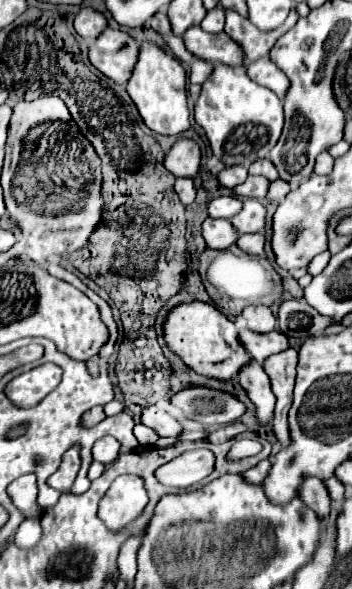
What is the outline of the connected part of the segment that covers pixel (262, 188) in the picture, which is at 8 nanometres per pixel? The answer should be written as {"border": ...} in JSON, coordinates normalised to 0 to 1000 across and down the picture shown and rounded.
{"border":[[[707,299],[690,312],[662,319],[662,329],[673,329],[679,336],[747,340],[753,326],[759,326],[759,316],[764,316],[764,306],[753,299]]]}

